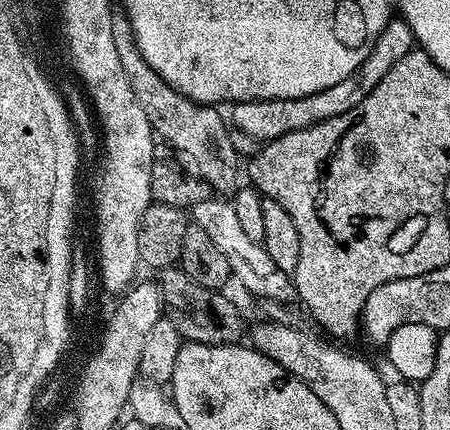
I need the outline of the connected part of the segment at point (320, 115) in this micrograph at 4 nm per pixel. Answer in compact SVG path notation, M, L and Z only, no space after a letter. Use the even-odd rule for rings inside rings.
M392 17L377 37L369 57L365 57L359 68L345 77L345 81L337 81L337 85L329 85L329 89L321 89L321 93L309 93L309 97L241 101L230 108L230 126L257 137L260 144L265 144L277 137L285 137L285 133L297 133L297 129L309 129L309 125L329 121L329 117L341 117L341 113L349 113L353 105L361 105L361 101L365 101L365 97L377 89L381 77L385 77L385 73L389 73L389 69L393 69L393 65L397 65L397 61L401 61L401 57L405 57L405 53L415 46L415 34L411 32L409 24L402 17Z

